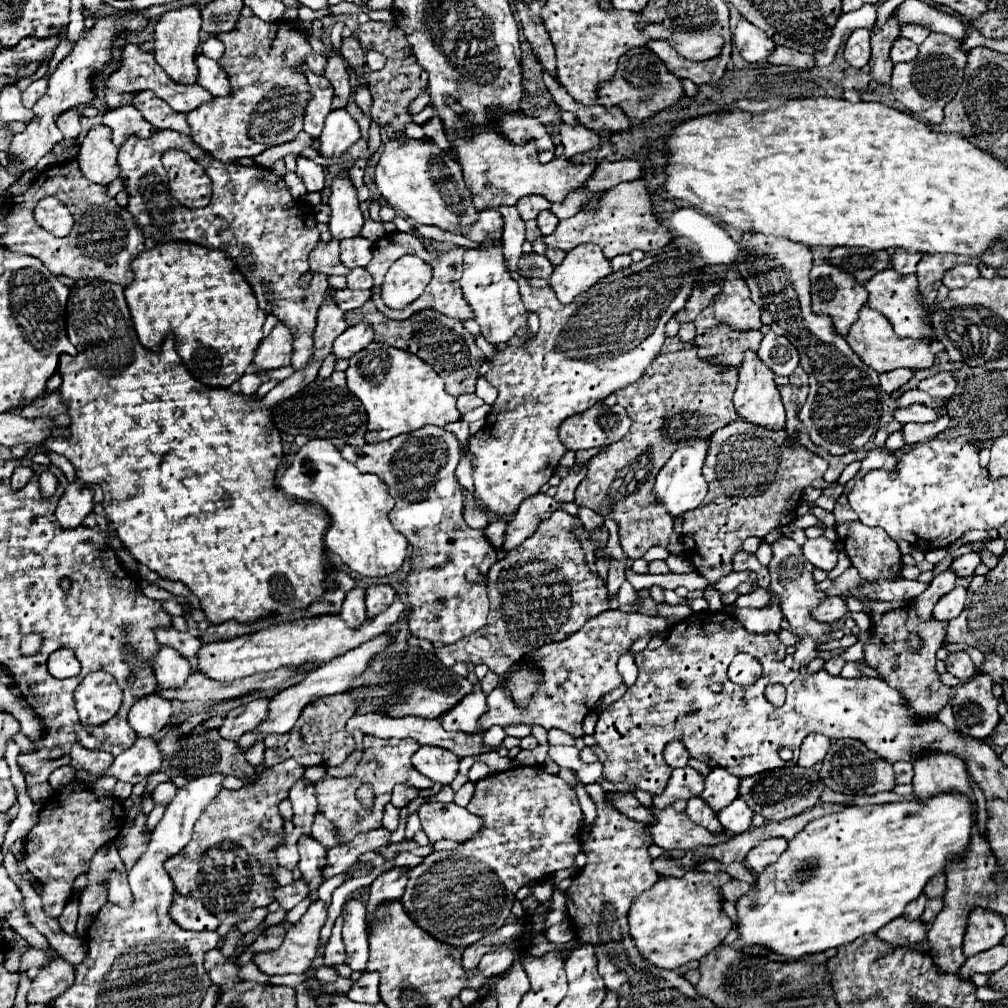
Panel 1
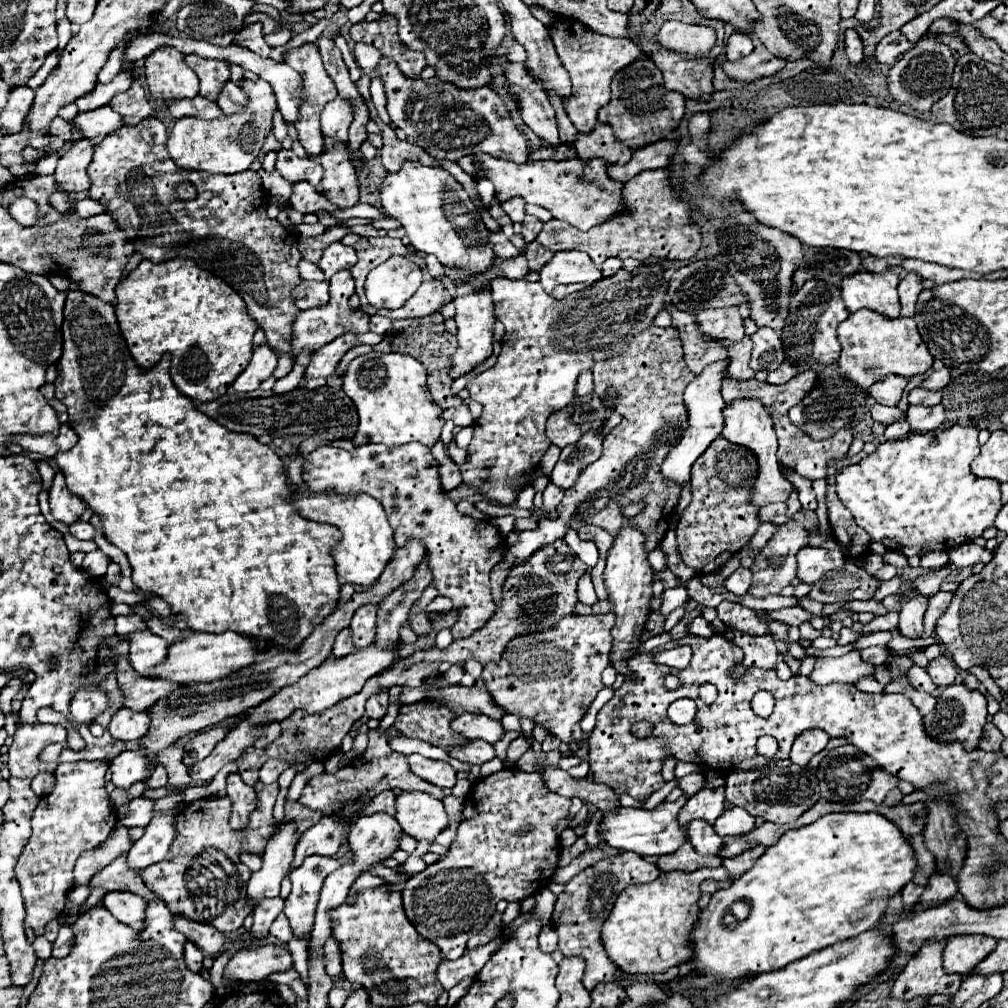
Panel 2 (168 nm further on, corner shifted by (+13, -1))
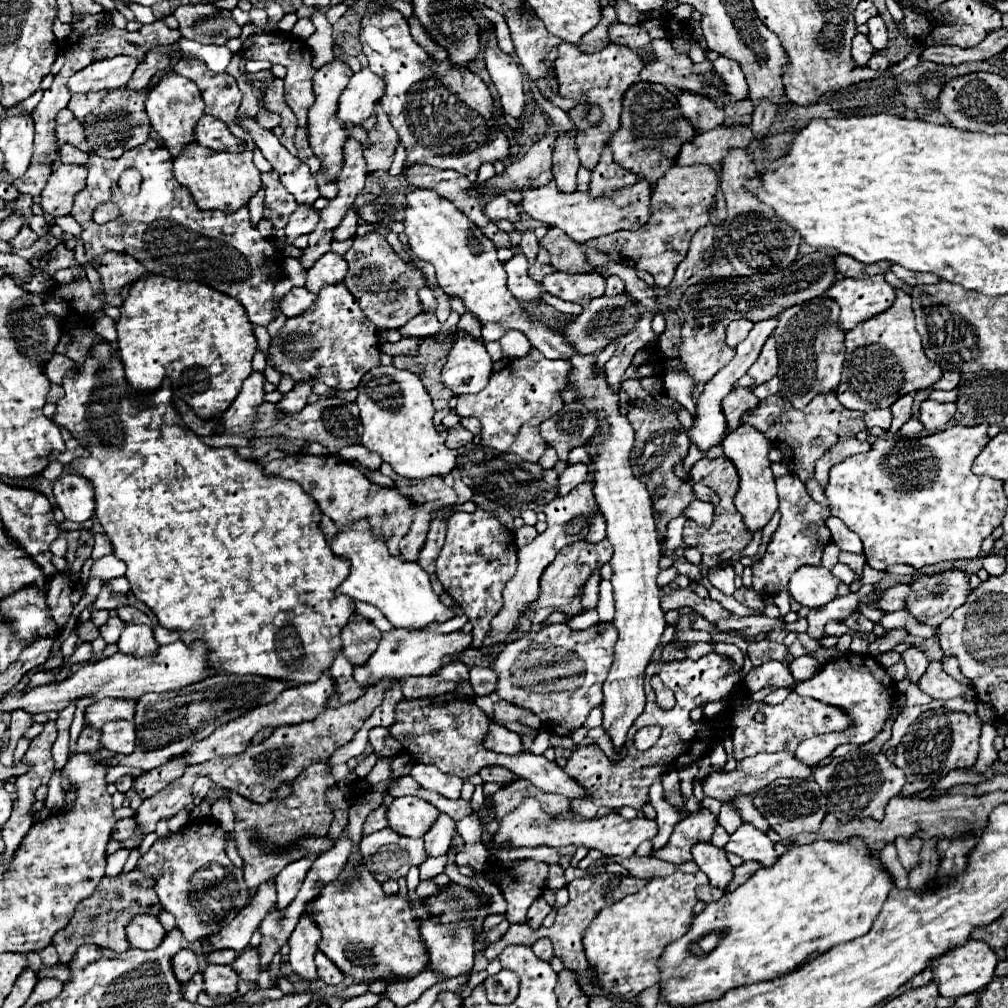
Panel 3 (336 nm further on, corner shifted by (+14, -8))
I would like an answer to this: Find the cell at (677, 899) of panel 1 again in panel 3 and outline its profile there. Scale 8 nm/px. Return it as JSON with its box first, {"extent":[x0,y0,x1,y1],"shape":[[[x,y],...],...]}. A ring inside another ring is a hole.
{"extent":[584,872,708,1000],"shape":[[[674,872],[664,878],[654,878],[640,892],[624,896],[596,916],[584,934],[584,950],[590,964],[596,966],[598,984],[608,994],[632,1000],[660,980],[658,960],[668,944],[688,932],[694,918],[692,908],[698,902],[694,888],[700,884],[708,884],[704,872]]]}

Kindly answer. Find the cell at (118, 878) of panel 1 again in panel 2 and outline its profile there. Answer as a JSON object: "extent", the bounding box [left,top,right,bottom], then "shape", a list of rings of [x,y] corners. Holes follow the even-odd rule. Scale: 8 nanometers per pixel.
{"extent":[103,891,147,931],"shape":[[[115,891],[115,893],[107,893],[103,897],[103,905],[111,911],[111,915],[117,921],[121,921],[121,923],[125,923],[137,931],[141,931],[145,927],[147,903],[143,897],[133,895],[133,893]]]}

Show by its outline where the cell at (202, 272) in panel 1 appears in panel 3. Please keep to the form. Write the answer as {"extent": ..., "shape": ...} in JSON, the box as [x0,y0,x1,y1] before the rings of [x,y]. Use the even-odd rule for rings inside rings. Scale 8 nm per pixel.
{"extent":[116,274,256,418],"shape":[[[148,274],[142,276],[140,280],[136,280],[136,284],[130,286],[130,294],[124,300],[122,308],[120,308],[120,320],[116,322],[116,332],[118,332],[118,348],[120,348],[120,358],[124,362],[124,370],[126,370],[126,380],[130,382],[132,388],[144,388],[146,392],[156,390],[162,384],[162,378],[170,378],[174,388],[182,388],[182,400],[200,416],[200,418],[220,418],[224,414],[224,410],[228,408],[228,404],[232,404],[232,400],[236,398],[242,382],[250,376],[252,372],[252,356],[256,352],[256,336],[252,332],[252,324],[242,308],[240,302],[236,302],[230,296],[222,296],[222,292],[204,286],[200,282],[182,282],[178,278],[166,278],[166,276],[156,276],[156,274]]]}

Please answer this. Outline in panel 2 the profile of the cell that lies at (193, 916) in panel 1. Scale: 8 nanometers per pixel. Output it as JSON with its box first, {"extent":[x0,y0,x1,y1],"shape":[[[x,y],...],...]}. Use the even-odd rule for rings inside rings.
{"extent":[173,917,225,955],"shape":[[[173,917],[175,919],[175,925],[177,929],[181,929],[181,933],[191,941],[195,943],[205,955],[213,955],[213,953],[219,953],[225,945],[225,935],[219,933],[215,927],[207,925],[207,923],[195,923],[195,921],[189,921],[185,917]]]}

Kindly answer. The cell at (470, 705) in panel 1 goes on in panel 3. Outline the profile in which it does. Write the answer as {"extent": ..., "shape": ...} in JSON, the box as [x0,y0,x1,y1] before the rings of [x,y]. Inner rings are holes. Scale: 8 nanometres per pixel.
{"extent":[484,722,522,754],"shape":[[[492,722],[488,726],[488,736],[484,738],[484,748],[492,750],[492,752],[500,752],[500,754],[520,754],[522,742],[520,742],[518,734]]]}

